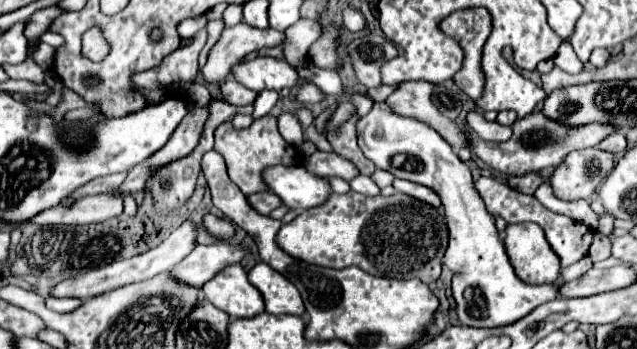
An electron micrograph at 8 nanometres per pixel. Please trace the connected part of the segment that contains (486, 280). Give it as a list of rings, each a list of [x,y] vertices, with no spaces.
[[[374,103],[372,111],[358,121],[358,145],[378,169],[390,171],[398,179],[430,187],[440,197],[450,233],[444,265],[454,273],[452,297],[462,325],[510,325],[538,305],[560,297],[558,287],[562,287],[562,283],[558,281],[552,285],[526,285],[516,277],[494,225],[494,217],[486,211],[478,191],[474,191],[470,167],[460,161],[454,149],[432,127],[396,115],[386,103]]]

